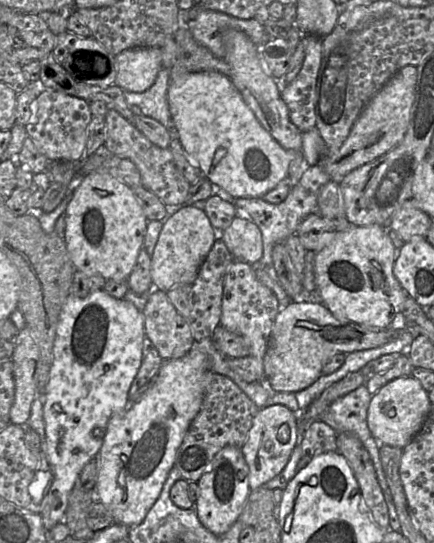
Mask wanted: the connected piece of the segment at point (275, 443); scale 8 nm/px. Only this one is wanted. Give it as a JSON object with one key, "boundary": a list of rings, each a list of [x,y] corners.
{"boundary":[[[283,405],[267,406],[253,419],[241,452],[249,468],[249,487],[253,491],[280,474],[287,465],[293,449],[298,445],[298,425],[294,412]]]}

